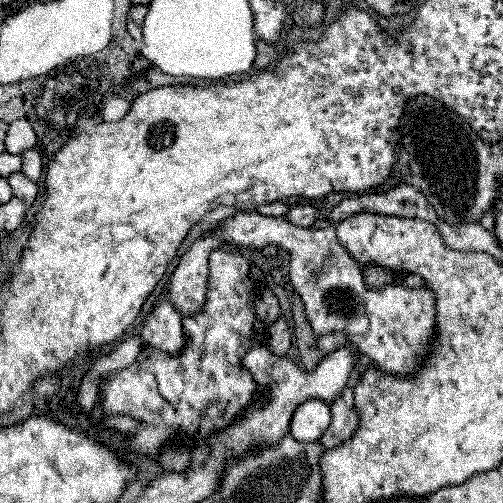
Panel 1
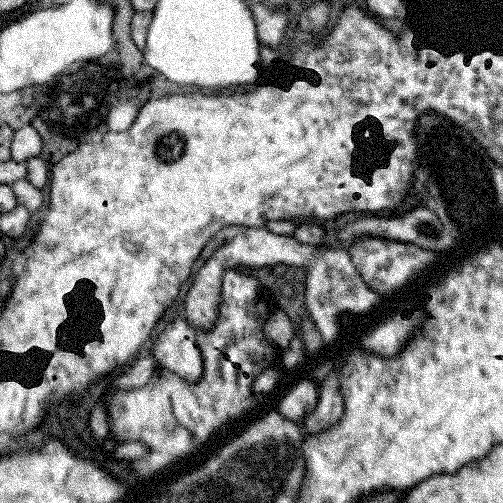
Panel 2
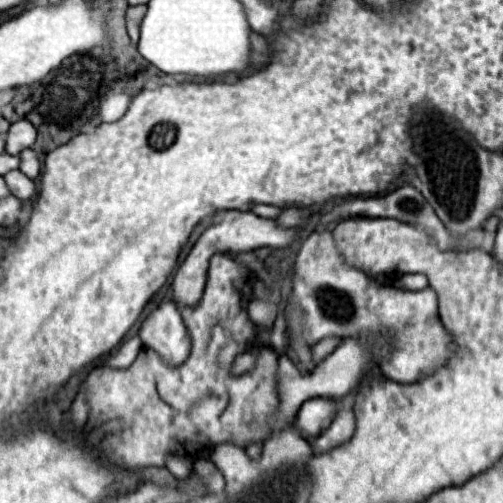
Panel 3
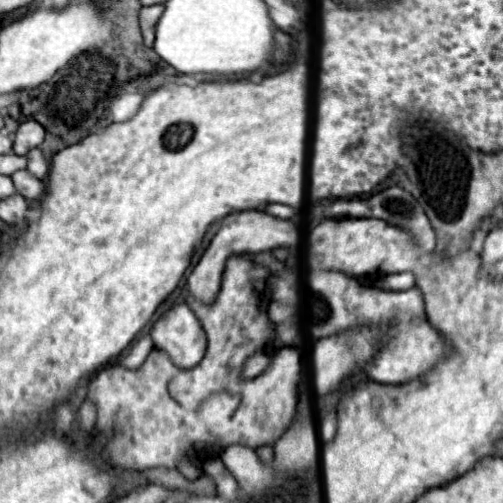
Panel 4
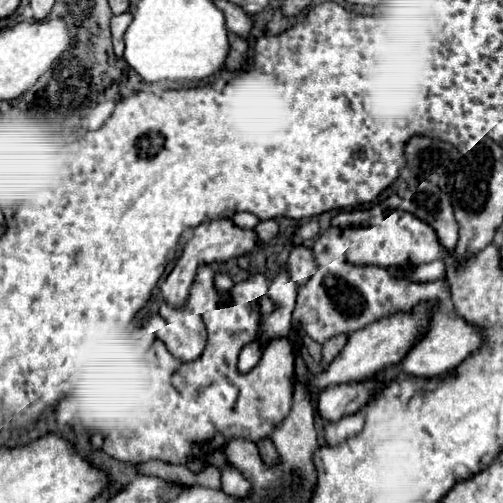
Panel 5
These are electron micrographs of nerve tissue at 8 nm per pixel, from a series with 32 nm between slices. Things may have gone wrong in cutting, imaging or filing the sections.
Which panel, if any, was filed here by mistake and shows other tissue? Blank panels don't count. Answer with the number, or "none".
none

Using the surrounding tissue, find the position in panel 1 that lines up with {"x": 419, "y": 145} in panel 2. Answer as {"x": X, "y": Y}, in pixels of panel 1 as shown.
{"x": 409, "y": 131}

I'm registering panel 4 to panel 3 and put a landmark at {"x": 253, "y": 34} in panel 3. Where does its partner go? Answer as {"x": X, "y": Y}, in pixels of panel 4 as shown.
{"x": 280, "y": 34}

